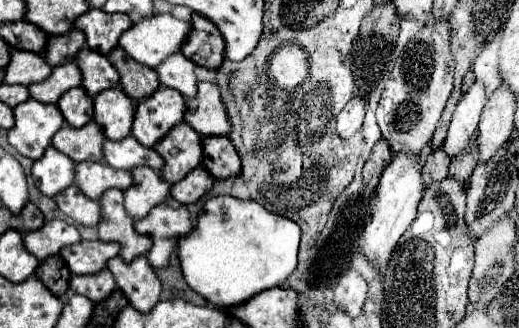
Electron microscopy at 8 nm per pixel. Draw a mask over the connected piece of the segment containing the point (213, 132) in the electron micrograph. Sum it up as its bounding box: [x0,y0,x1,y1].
[185,82,231,136]

